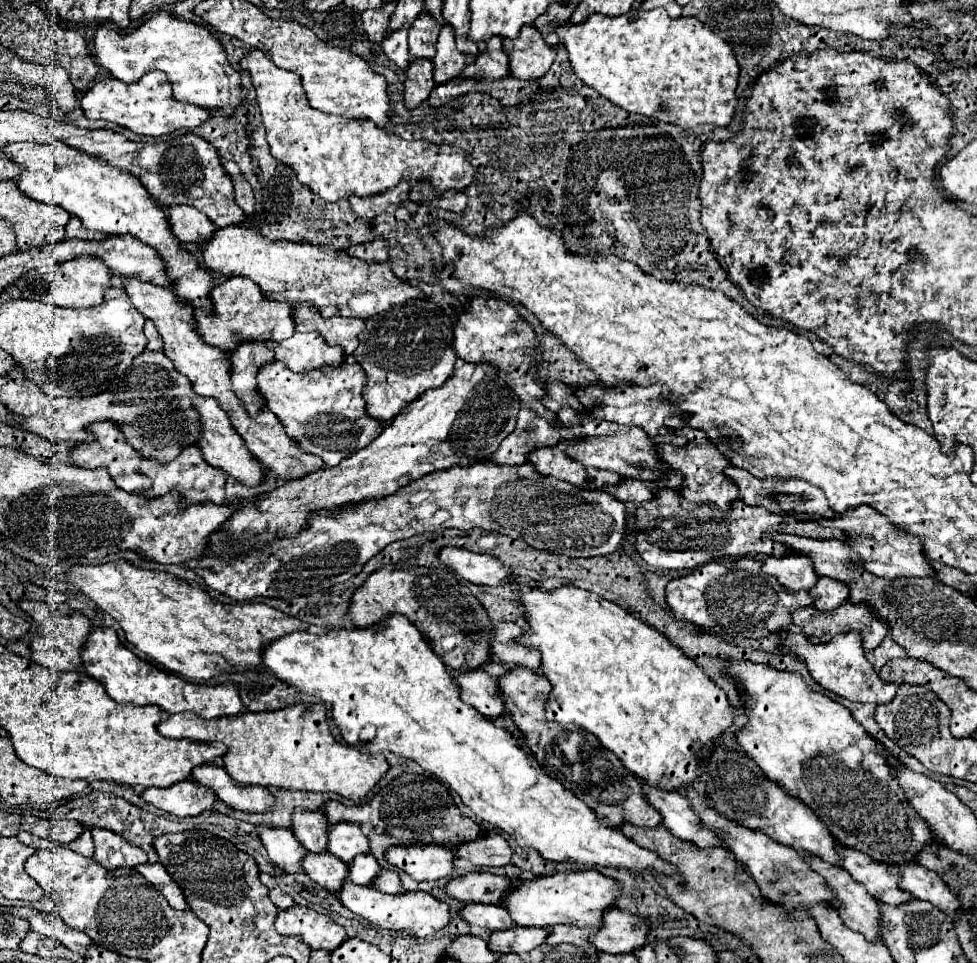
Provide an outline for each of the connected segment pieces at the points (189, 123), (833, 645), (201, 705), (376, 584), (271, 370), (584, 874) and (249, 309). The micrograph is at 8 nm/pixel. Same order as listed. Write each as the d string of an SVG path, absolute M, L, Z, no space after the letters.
M158 70L144 74L142 80L136 84L126 84L116 78L104 78L96 82L84 94L80 104L82 104L86 118L94 118L94 120L102 118L118 126L124 126L130 132L140 134L140 136L164 136L180 128L196 128L196 126L202 126L210 118L208 110L174 100L170 80L166 78L166 74Z
M780 630L780 644L786 646L796 660L804 662L810 676L820 684L824 690L834 692L842 698L848 698L852 702L872 702L872 704L886 704L896 696L898 684L886 684L880 680L878 672L870 666L870 662L864 656L862 650L862 638L858 632L846 632L838 634L838 638L832 638L826 644L812 644L802 632L786 632Z
M92 628L88 640L80 652L82 666L86 672L102 682L108 696L116 702L134 702L134 704L154 704L160 706L166 714L194 712L206 720L216 716L234 716L244 710L242 700L234 684L208 686L208 684L190 684L172 672L138 658L134 652L122 646L118 634L112 628Z
M390 564L382 570L376 570L368 576L366 584L356 590L350 606L350 620L356 628L370 628L380 620L402 614L420 630L422 636L428 636L432 650L446 662L454 672L474 670L490 662L490 626L484 606L470 592L468 582L458 578L450 570L442 568L420 568Z
M274 360L258 370L258 392L266 400L270 412L282 422L286 434L308 454L324 460L326 466L338 466L344 458L360 448L366 448L384 426L366 414L362 388L366 374L358 364L342 364L330 370L310 374L294 374L286 364Z
M598 870L556 872L550 876L538 876L536 880L516 882L512 894L502 898L502 906L518 926L552 928L556 924L568 924L596 930L596 926L602 924L602 910L612 906L616 894L614 886L618 886L618 882L602 876Z
M230 278L218 284L210 292L212 310L194 310L194 328L202 336L202 340L210 346L216 346L224 354L230 354L242 342L256 340L286 340L294 334L292 306L288 302L276 302L264 298L262 290L248 278Z

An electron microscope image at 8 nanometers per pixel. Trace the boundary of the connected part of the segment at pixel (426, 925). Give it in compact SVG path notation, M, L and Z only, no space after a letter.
M346 880L342 884L342 890L338 892L338 900L344 908L348 908L350 912L370 920L374 926L388 928L388 930L400 930L402 928L402 932L404 932L404 928L410 928L414 936L422 936L422 938L432 938L432 934L446 928L450 922L448 904L440 902L434 896L424 894L424 892L382 894L380 890L374 890L372 886L358 886L358 884Z

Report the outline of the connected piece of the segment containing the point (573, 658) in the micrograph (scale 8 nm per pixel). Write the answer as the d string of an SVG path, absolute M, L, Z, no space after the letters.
M568 584L554 592L532 588L530 592L520 592L520 598L532 630L520 636L518 642L542 652L540 672L552 684L546 720L576 724L592 732L606 750L614 752L632 774L650 786L666 792L692 786L696 782L696 766L718 744L718 738L724 736L736 718L736 708L728 702L724 690L664 634L600 594Z

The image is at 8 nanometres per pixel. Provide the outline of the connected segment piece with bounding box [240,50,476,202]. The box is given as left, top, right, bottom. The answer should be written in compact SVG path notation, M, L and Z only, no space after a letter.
M260 50L244 56L240 66L252 76L272 156L292 168L298 182L326 202L350 198L352 194L360 198L382 194L396 188L400 180L426 180L438 196L446 190L464 192L476 176L476 168L466 160L466 152L456 146L438 146L426 140L408 142L374 126L370 120L348 120L310 108L298 74L274 66Z

